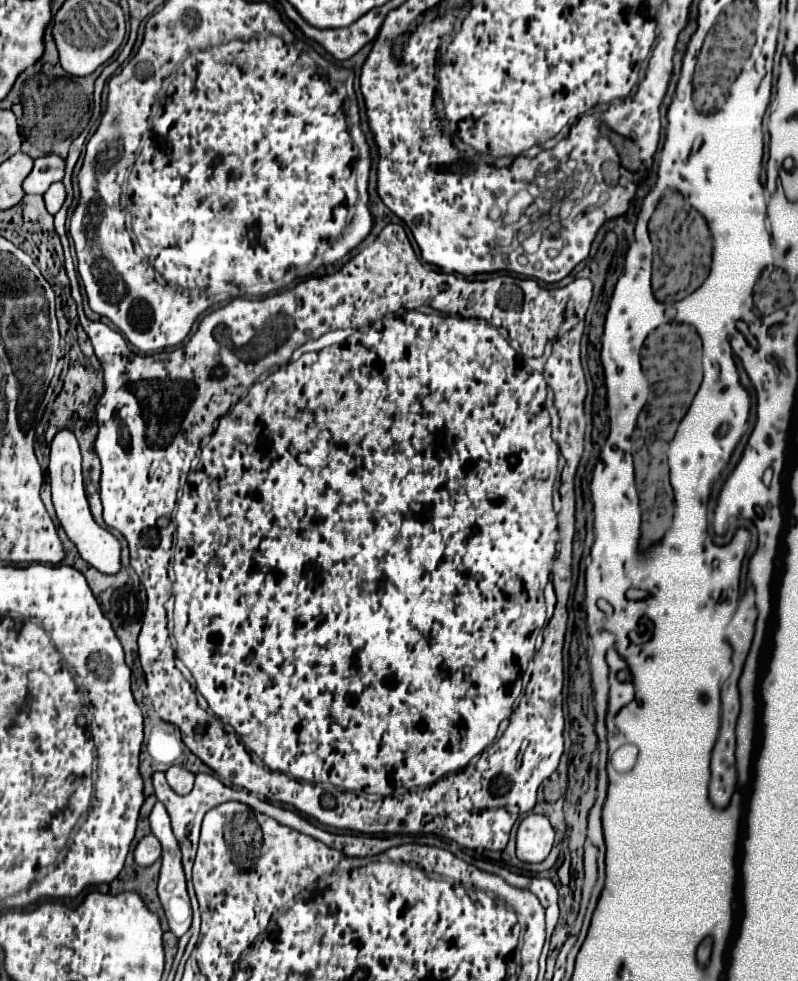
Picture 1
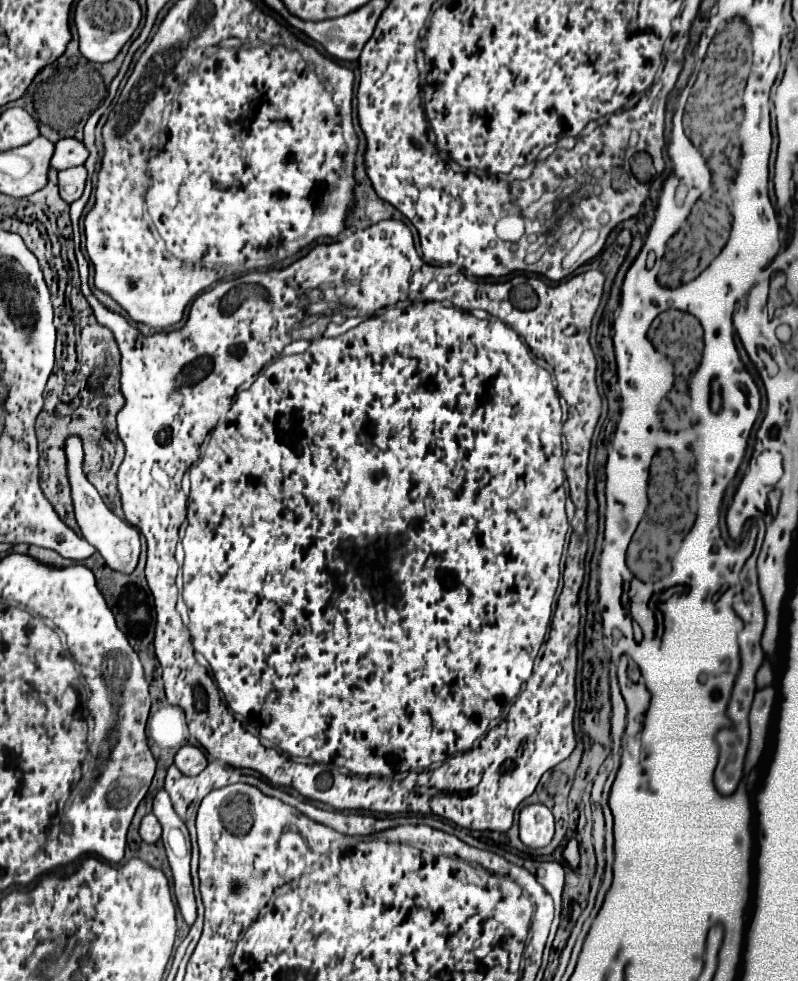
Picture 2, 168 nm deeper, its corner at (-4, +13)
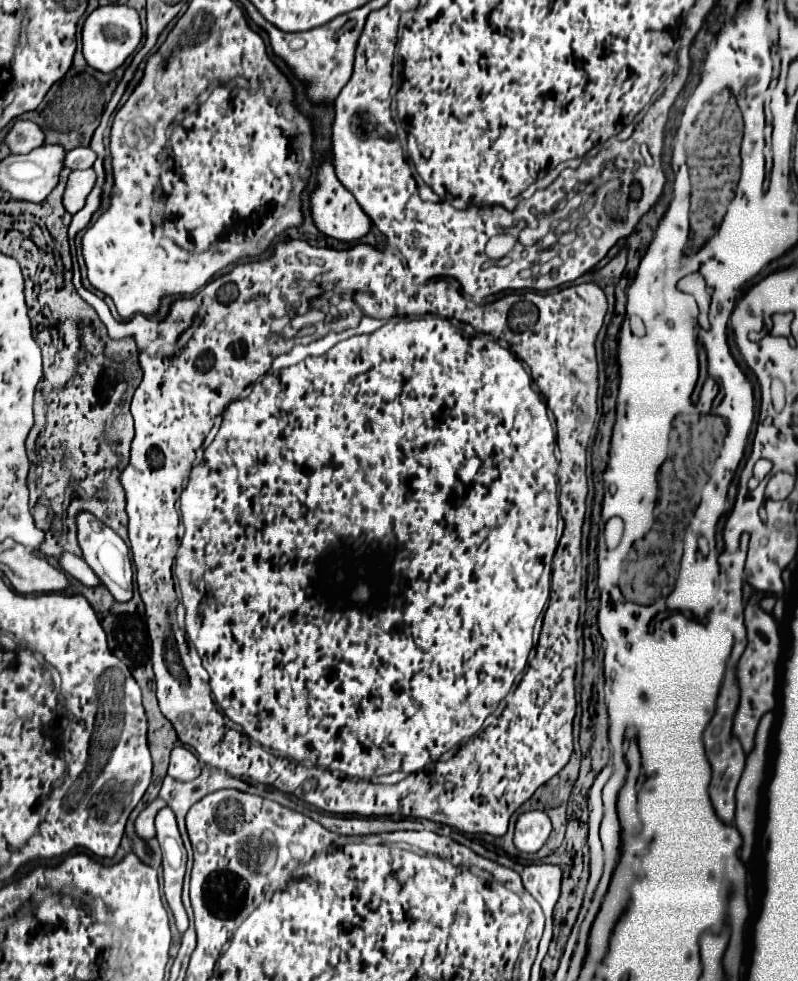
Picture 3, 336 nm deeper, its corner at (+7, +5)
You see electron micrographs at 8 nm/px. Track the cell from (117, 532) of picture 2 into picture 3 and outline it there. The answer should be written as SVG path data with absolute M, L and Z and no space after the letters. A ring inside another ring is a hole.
M81 512L77 516L77 536L79 536L79 546L83 550L83 558L89 564L89 568L99 576L99 580L113 594L115 600L129 602L133 598L133 564L129 558L127 544L109 526L101 524L89 512Z

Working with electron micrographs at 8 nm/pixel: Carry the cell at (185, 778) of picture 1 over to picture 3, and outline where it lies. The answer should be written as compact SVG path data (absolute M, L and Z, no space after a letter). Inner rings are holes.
M183 746L175 748L171 752L171 764L169 764L169 776L177 780L193 780L201 774L199 760L195 754Z

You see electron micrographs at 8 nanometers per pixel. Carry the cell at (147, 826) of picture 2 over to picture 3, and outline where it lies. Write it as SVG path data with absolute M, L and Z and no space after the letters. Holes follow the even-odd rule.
M155 798L137 818L135 822L135 828L137 828L137 834L143 838L143 840L149 840L155 836L155 814L165 808L167 802L163 798Z

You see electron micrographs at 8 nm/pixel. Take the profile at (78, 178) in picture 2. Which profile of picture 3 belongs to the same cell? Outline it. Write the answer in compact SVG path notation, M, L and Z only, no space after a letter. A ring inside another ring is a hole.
M89 168L89 170L73 170L69 174L67 190L65 190L65 196L63 196L65 210L71 212L71 214L79 212L85 206L85 200L91 194L95 182L97 182L97 174L95 174L93 168Z

